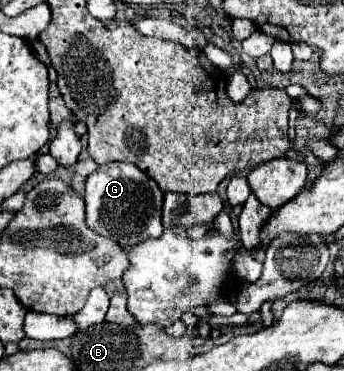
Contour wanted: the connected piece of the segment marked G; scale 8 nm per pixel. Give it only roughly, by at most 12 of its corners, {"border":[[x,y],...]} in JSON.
{"border":[[130,162],[86,178],[86,224],[124,248],[160,236],[162,190]]}

